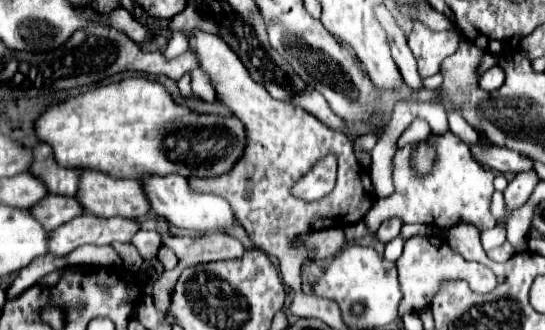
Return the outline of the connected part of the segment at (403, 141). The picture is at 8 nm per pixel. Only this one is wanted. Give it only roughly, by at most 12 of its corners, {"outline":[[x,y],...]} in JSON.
{"outline":[[416,119],[396,141],[396,149],[430,133],[426,121]]}

